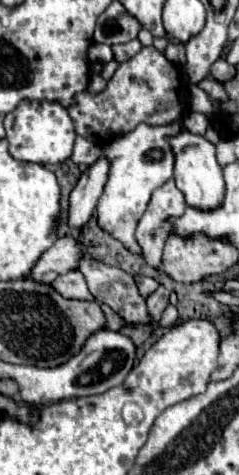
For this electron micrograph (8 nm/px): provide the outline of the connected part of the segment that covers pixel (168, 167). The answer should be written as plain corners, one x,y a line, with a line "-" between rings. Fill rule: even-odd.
178,118
176,124
168,124
168,126
138,124
132,132
112,140
104,148
104,154
110,160
110,174
104,186
104,194
100,196
100,202
96,206
96,218
106,232
110,232
132,252
140,252
134,232
140,216
148,206
152,190
156,190
158,186
162,186
166,180
172,178
174,156
168,144
168,136
176,136
176,132
180,132
182,127
183,118

